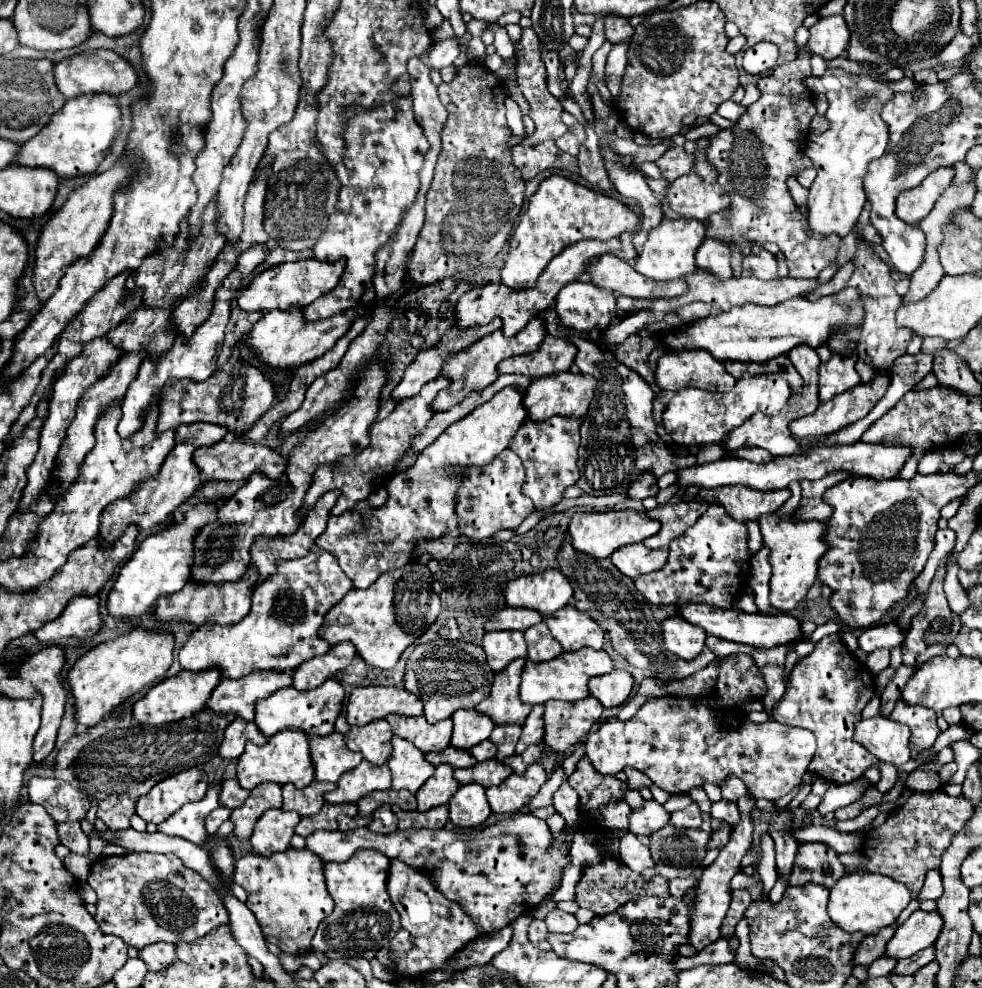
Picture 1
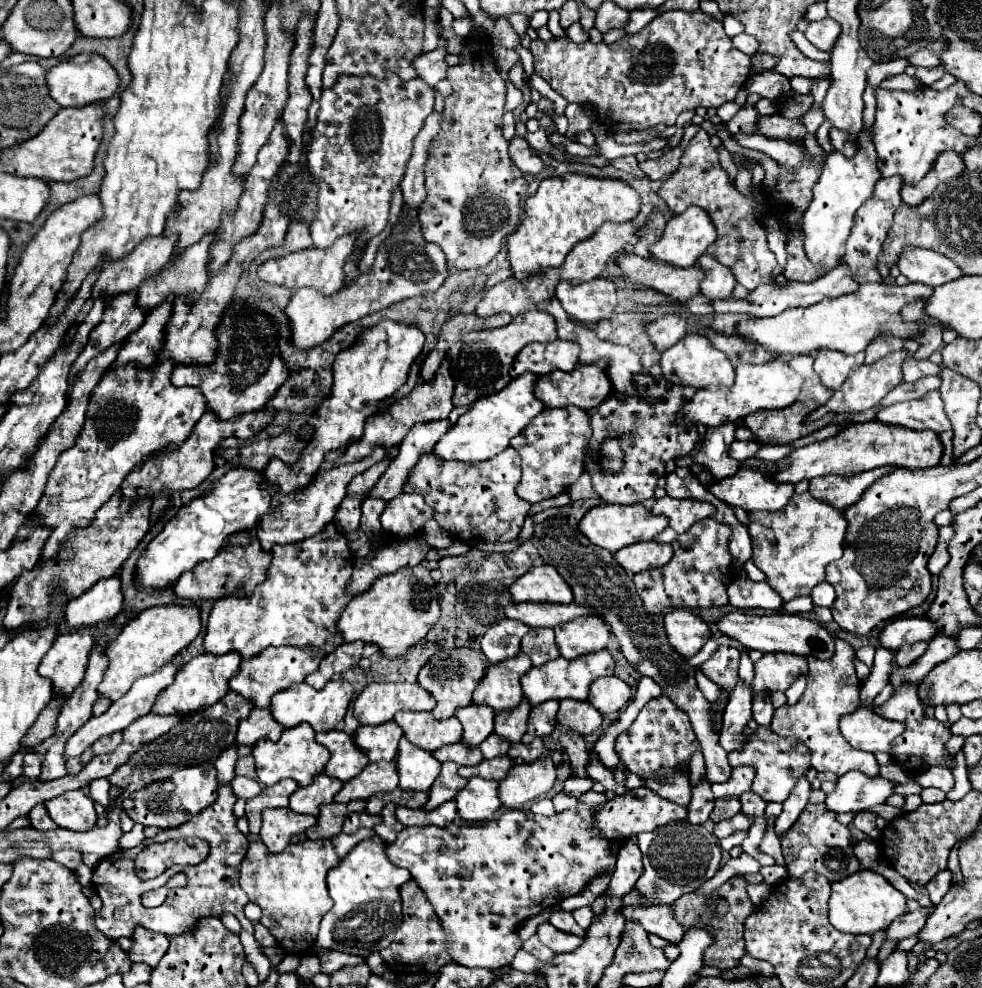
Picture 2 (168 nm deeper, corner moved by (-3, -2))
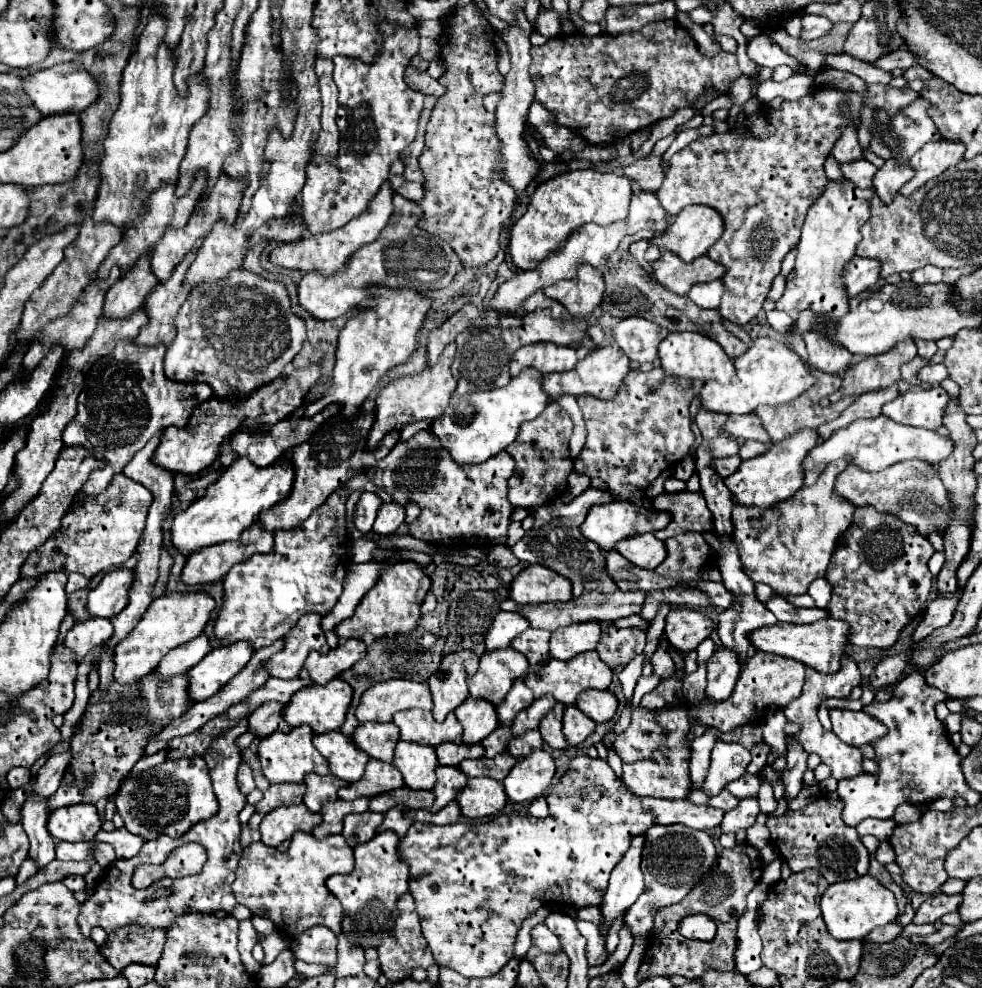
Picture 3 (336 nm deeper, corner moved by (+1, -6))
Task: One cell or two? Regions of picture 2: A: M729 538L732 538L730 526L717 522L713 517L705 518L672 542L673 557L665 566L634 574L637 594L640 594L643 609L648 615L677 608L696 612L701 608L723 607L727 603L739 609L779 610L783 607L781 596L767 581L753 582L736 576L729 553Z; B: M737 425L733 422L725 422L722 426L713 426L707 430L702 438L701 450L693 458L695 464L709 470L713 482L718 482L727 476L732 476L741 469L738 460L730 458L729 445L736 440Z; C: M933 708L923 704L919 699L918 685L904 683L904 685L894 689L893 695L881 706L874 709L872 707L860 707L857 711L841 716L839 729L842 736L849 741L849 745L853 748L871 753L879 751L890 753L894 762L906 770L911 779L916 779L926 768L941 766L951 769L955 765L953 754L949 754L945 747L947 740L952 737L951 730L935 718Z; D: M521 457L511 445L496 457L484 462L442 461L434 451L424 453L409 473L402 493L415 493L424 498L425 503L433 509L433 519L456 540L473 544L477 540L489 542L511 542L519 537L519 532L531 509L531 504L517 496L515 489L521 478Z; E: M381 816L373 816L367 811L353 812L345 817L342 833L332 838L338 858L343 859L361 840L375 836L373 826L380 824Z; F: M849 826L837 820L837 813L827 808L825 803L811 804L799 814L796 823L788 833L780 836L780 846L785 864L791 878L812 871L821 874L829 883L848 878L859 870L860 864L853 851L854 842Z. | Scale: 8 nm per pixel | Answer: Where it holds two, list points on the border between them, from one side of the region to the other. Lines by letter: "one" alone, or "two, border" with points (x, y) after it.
A: two, border (735, 575), (727, 585), (726, 597), (728, 602)
B: one
C: two, border (874, 709), (882, 717), (896, 720), (904, 727), (901, 733), (891, 742), (891, 753)
D: one
E: two, border (371, 829), (363, 827), (351, 834), (342, 833)
F: one

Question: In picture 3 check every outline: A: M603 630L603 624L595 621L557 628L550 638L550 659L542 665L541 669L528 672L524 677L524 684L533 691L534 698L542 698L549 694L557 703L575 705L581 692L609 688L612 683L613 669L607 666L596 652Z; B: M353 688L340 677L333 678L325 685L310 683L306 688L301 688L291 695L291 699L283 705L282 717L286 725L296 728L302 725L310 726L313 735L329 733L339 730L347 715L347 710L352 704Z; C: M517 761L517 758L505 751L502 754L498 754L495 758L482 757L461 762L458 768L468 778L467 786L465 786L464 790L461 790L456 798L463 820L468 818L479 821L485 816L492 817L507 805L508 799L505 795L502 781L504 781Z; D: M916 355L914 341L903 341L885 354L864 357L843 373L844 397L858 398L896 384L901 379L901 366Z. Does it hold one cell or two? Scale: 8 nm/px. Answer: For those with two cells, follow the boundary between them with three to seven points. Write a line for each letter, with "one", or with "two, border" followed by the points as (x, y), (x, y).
A: two, border (595, 650), (592, 649), (578, 653), (568, 660), (550, 658)
B: one
C: two, border (468, 778), (483, 776), (501, 782)
D: one

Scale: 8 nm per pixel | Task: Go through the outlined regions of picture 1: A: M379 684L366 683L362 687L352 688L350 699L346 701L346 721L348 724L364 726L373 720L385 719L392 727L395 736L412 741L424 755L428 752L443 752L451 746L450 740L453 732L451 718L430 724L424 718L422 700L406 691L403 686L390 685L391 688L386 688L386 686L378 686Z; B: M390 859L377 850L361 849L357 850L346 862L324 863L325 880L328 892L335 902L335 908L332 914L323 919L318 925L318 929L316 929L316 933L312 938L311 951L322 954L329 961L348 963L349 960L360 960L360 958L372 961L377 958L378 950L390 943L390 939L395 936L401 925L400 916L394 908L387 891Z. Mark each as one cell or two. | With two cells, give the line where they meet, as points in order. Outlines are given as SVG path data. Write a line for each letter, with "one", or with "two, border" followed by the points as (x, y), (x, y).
A: two, border (423, 715), (406, 716), (391, 713), (385, 719)
B: one

